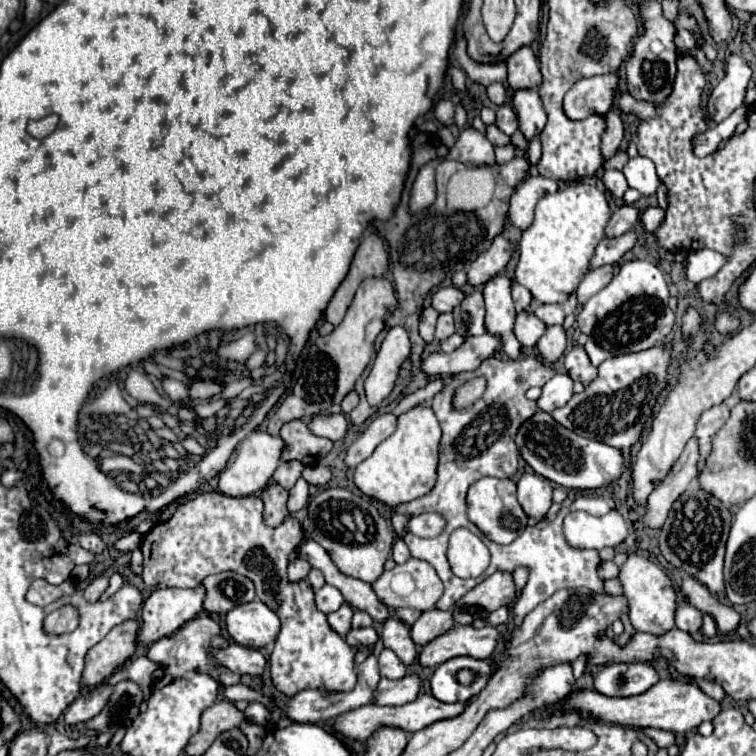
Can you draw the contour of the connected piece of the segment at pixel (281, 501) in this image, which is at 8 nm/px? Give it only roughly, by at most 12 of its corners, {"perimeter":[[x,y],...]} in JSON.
{"perimeter":[[270,483],[264,501],[266,527],[278,527],[290,513],[288,491]]}

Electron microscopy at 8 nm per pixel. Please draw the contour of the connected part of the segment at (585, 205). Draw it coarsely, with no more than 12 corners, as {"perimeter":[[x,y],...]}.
{"perimeter":[[584,181],[544,195],[514,281],[564,303],[610,207]]}

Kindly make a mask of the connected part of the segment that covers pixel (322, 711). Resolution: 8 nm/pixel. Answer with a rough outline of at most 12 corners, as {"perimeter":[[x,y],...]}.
{"perimeter":[[368,655],[350,693],[306,689],[286,701],[298,723],[328,719],[368,705],[380,677]]}

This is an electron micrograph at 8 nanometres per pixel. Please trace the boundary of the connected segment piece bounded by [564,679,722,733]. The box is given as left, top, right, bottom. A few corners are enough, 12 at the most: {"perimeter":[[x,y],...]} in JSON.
{"perimeter":[[660,679],[616,699],[594,689],[564,703],[630,727],[672,733],[712,721],[722,703],[692,681]]}

